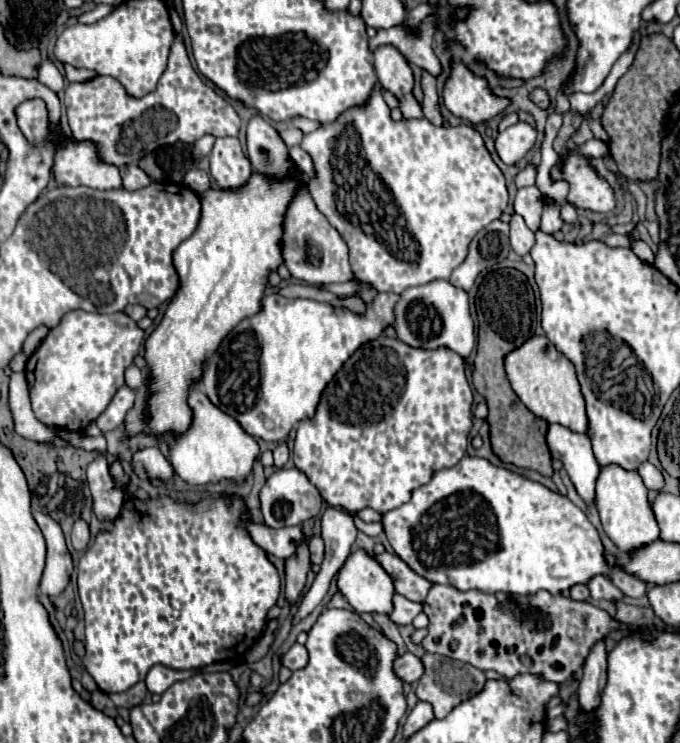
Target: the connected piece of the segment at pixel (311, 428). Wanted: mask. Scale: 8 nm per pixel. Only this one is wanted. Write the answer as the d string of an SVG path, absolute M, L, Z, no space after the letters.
M380 336L378 340L372 340L364 346L360 346L346 360L346 364L332 378L332 382L324 388L322 398L316 406L316 414L308 420L298 422L292 460L294 460L296 468L300 468L308 476L308 480L318 488L322 498L332 508L342 508L342 510L348 510L352 514L360 512L364 508L372 508L380 514L386 514L386 512L402 506L404 502L408 502L410 496L412 496L412 490L428 484L430 478L434 476L434 472L456 466L468 454L468 444L470 444L468 434L472 430L472 402L474 402L472 400L472 390L470 390L470 384L468 384L466 374L464 374L464 360L460 360L460 356L456 356L456 352L448 352L448 348L438 348L436 352L428 352L428 350L422 350L422 348L412 348L404 342L400 342L398 338L392 340L392 338Z

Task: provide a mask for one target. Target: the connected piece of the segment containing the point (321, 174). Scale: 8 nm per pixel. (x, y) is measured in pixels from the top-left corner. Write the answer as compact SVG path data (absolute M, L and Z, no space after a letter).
M376 88L376 92L372 92L372 100L368 100L368 108L352 108L352 110L344 112L344 116L338 116L336 122L324 124L316 132L304 134L304 140L302 140L300 146L310 154L312 164L314 164L314 176L310 176L310 180L308 180L308 188L312 192L312 198L314 198L318 210L328 218L328 222L340 232L340 236L348 244L348 248L350 248L350 266L352 266L354 278L370 284L378 292L402 294L406 288L420 286L420 284L426 284L426 282L432 282L432 280L438 280L438 278L448 280L452 270L464 262L464 256L468 254L468 244L472 242L476 232L480 232L492 220L500 218L502 212L508 206L508 190L506 190L504 174L496 166L496 162L492 160L492 156L490 156L490 152L488 152L486 144L484 144L482 134L472 124L434 126L426 118L394 122L390 118L390 108L382 98L380 88Z

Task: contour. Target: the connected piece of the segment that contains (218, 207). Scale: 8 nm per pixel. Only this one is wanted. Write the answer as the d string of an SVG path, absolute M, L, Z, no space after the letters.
M256 172L240 192L208 190L200 196L200 224L174 252L174 266L182 282L180 290L160 326L146 340L146 362L152 376L152 396L148 398L152 424L148 424L148 432L152 436L172 436L176 428L188 428L188 420L192 420L192 412L184 404L188 384L202 376L204 360L212 356L220 340L244 316L252 316L260 308L268 272L282 264L280 220L284 220L288 196L292 196L292 184L268 184Z

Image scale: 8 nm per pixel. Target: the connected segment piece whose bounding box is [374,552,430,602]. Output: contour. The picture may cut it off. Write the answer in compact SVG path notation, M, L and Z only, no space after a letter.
M382 552L382 554L376 554L374 558L394 578L394 584L396 584L396 592L398 594L402 594L402 596L406 596L408 600L414 600L414 602L424 602L424 598L426 598L426 594L430 590L430 582L426 578L418 576L396 554Z

